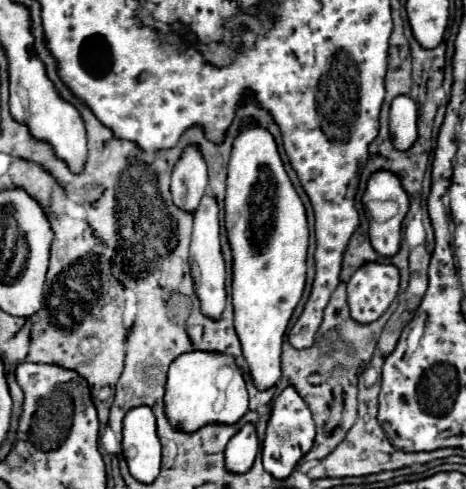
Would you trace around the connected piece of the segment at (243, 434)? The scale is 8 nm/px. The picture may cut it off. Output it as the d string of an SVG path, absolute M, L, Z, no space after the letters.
M244 424L226 444L226 468L230 472L248 472L258 454L258 436L254 424Z

